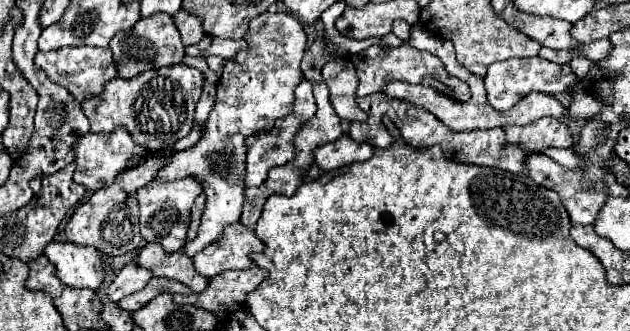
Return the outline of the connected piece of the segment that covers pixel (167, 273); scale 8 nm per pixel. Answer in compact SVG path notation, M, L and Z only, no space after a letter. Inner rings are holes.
M151 242L145 248L141 248L135 262L139 266L151 270L155 276L179 280L181 284L189 286L193 292L203 292L205 286L209 284L209 278L197 274L197 270L193 268L193 260L185 254L183 248L167 254L161 250L161 246Z

